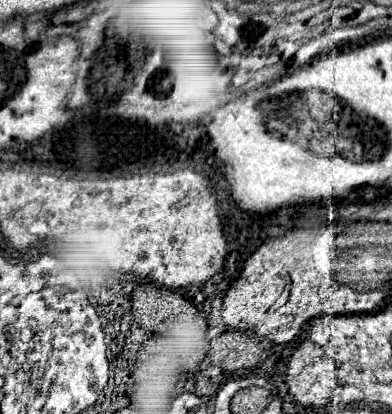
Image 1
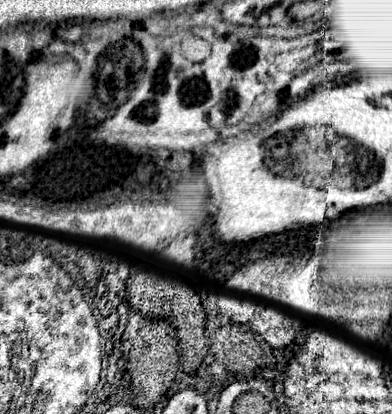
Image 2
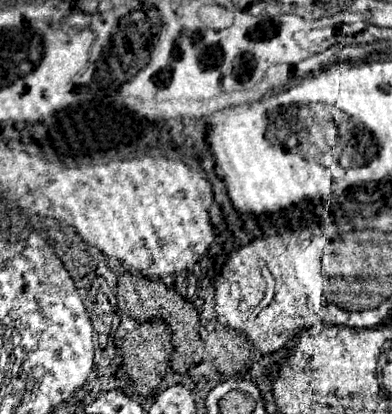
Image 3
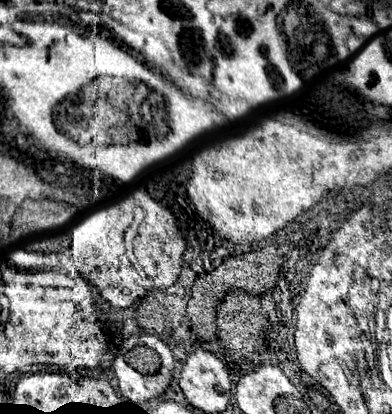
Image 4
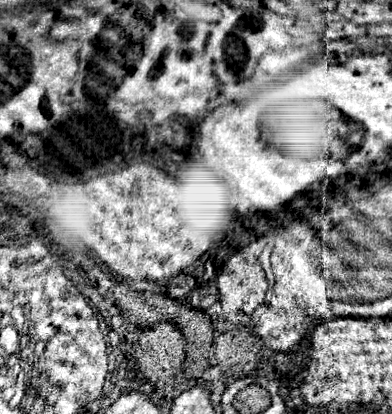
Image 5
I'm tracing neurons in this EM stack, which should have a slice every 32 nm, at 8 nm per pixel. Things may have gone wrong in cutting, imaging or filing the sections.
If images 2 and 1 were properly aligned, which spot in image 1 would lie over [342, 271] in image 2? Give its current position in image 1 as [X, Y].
[356, 232]

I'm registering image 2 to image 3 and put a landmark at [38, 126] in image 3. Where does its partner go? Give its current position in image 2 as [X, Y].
[17, 179]

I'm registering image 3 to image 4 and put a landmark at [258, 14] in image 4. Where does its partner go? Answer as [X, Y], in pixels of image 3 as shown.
[183, 23]

